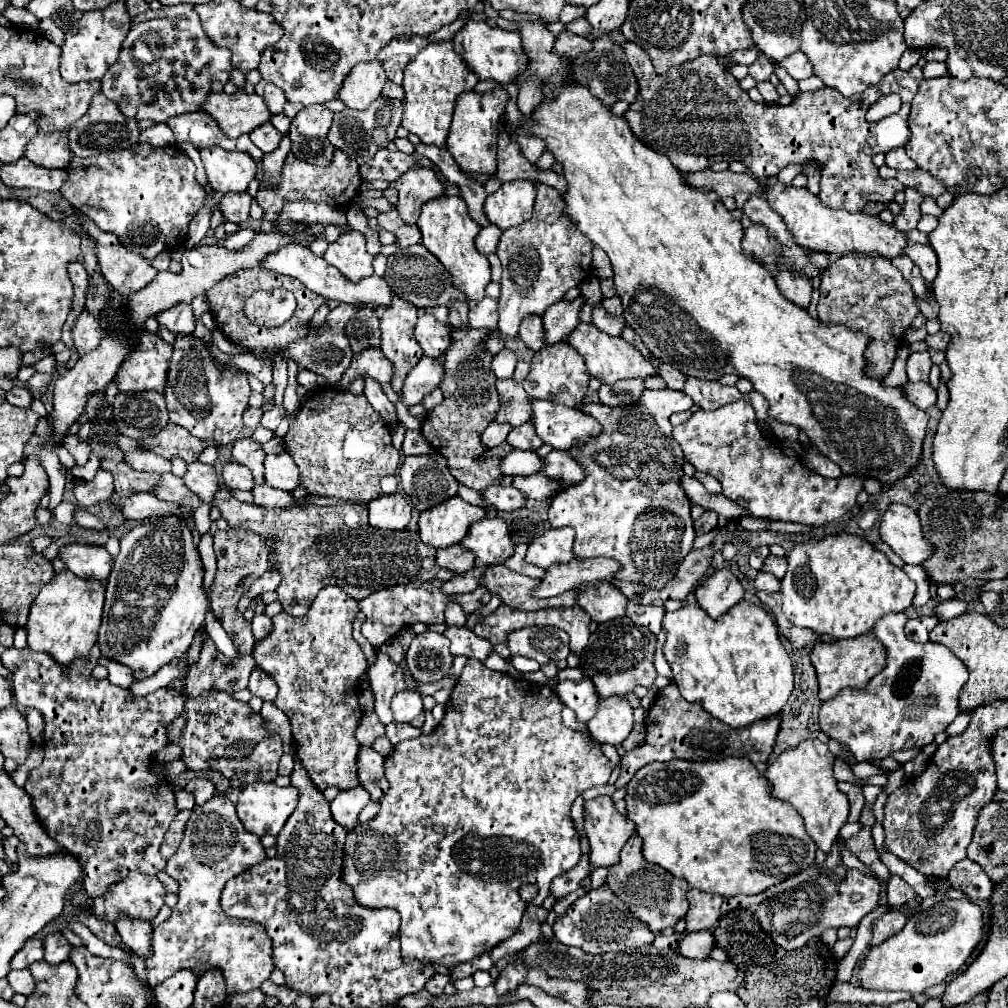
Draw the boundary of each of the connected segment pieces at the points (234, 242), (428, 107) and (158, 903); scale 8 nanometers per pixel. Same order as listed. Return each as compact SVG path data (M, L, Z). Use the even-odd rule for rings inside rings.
M240 229L235 234L227 236L224 246L228 249L239 249L248 244L254 237L255 233L249 229Z
M452 42L428 44L404 68L402 86L404 86L406 98L404 98L402 126L408 132L416 134L420 138L420 142L436 144L438 148L446 148L446 136L450 132L454 102L462 92L472 90L476 82L478 82L476 76L472 76L472 72L468 72L468 68L464 68L464 60L460 60L460 54L454 50Z
M132 872L124 880L118 880L116 884L112 884L112 888L108 888L108 892L104 892L102 896L92 898L88 914L96 916L98 920L106 924L116 924L116 920L122 920L122 918L136 918L136 920L152 922L156 914L160 912L160 908L164 906L164 894L166 890L156 876L144 876L144 874Z

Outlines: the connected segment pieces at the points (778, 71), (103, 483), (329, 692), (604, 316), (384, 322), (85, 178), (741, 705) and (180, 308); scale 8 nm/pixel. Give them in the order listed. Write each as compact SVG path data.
M774 68L774 74L778 76L780 84L788 90L788 94L790 94L790 96L794 96L794 92L798 92L798 82L796 82L796 80L792 80L792 78L788 76L788 72L784 72L782 68Z
M98 470L98 474L94 476L92 484L78 480L76 488L74 488L74 496L78 498L78 504L82 508L88 508L92 504L100 504L104 500L108 500L108 496L114 492L114 480L112 474L108 470Z
M326 586L320 590L310 610L302 618L280 612L272 618L272 632L256 642L254 658L258 666L270 674L280 692L274 704L290 718L294 748L300 764L318 790L338 786L338 790L356 788L360 742L354 732L362 718L358 702L358 686L368 662L352 636L352 622L358 602L342 588Z
M596 302L596 304L592 304L592 324L596 324L596 328L600 328L602 332L606 332L610 336L620 336L622 328L624 328L624 318L604 312L602 302Z
M394 296L388 308L376 308L376 316L382 330L382 352L394 364L392 388L400 394L406 374L422 358L422 348L414 338L418 308L400 300L400 296Z
M136 144L124 152L102 152L100 156L78 158L70 162L68 180L60 194L72 208L86 214L104 232L114 232L120 242L146 260L158 252L168 252L186 240L188 224L204 206L206 194L196 180L194 162L178 148L152 148Z
M742 600L724 616L720 616L720 620L712 620L696 602L690 602L680 610L666 612L662 628L666 630L664 656L672 668L672 680L688 702L700 702L706 712L732 728L764 720L784 708L788 696L794 690L794 670L792 660L780 642L776 624L764 608Z
M176 304L176 308L170 308L168 312L160 312L156 320L160 326L166 326L174 334L194 332L194 316L192 316L190 306L186 304Z

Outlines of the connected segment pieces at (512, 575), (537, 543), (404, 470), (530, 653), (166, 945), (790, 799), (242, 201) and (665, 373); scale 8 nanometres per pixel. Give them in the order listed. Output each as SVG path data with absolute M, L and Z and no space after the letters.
M496 564L488 568L482 584L502 598L514 610L542 610L542 608L572 608L576 606L576 590L568 590L556 598L538 598L534 596L534 588L542 584L540 578L530 578L518 574L504 564Z
M548 528L530 544L526 562L542 568L550 568L552 564L558 562L568 562L574 558L572 546L574 546L572 528L558 528L558 530Z
M428 454L408 456L400 466L400 486L420 512L456 496L458 482L448 468L434 468Z
M532 626L516 630L508 636L508 648L512 656L520 654L524 658L536 660L538 664L566 660L570 654L568 634L554 626Z
M214 796L204 806L194 806L184 840L164 868L164 872L180 884L180 890L172 916L154 928L154 956L146 960L150 986L164 982L182 968L196 972L198 978L210 968L220 968L228 994L256 990L270 978L274 968L272 942L264 926L224 916L224 910L220 908L224 884L264 858L266 854L260 838L244 830L234 804L226 796Z
M804 740L804 744L798 744L796 748L782 752L764 770L764 778L772 784L770 794L796 808L796 812L804 818L806 832L826 854L830 852L830 846L834 844L840 828L846 824L850 808L848 798L836 788L836 778L832 774L834 760L836 756L820 740Z
M248 192L228 194L228 196L222 196L220 210L228 222L244 224L250 218L250 202L252 202L252 196Z
M666 362L660 364L660 376L664 378L666 386L672 388L672 390L682 390L684 384L686 384L686 376L680 370L676 370L670 364L666 364Z

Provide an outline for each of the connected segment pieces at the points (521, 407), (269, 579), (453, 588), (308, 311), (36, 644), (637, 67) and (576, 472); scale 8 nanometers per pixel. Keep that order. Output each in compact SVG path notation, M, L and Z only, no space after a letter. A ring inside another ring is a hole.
M518 362L516 372L510 378L500 378L496 382L496 390L500 396L500 412L496 414L494 422L506 422L512 428L522 426L530 420L532 408L528 402L528 394L522 388L522 382L530 370L530 364Z
M268 570L268 572L264 572L264 576L260 576L260 578L252 584L250 592L240 600L240 604L238 604L238 612L242 614L242 612L246 610L246 606L250 604L252 598L258 598L264 590L276 590L278 584L280 584L280 574L278 574L276 570Z
M472 568L472 572L458 574L452 580L444 582L444 592L446 594L462 594L462 592L472 592L476 586L480 586L480 576L484 576L484 568Z
M252 268L252 270L240 270L232 276L226 276L224 280L220 280L220 284L212 286L208 292L206 292L206 300L210 304L210 312L214 314L214 320L218 324L218 328L238 346L244 346L246 350L256 350L256 348L262 348L262 350L284 350L290 342L296 342L300 340L300 336L308 336L310 332L310 320L312 320L312 314L316 312L316 308L324 302L322 296L316 296L316 292L308 290L304 284L300 284L300 280L292 280L292 277L286 275L277 275L277 278L268 278L268 272L260 270L260 268ZM268 288L286 288L290 290L296 300L298 300L298 306L296 306L296 312L294 312L294 318L290 318L286 324L282 324L280 328L266 328L263 326L254 326L246 320L244 316L244 302L250 298L250 292L254 290L268 290Z
M60 570L36 596L26 624L28 646L36 652L48 652L56 662L70 664L76 656L86 656L96 644L96 632L102 620L104 584L84 580L70 570Z
M626 42L624 52L628 56L628 62L638 78L640 84L640 98L630 104L630 110L624 114L628 120L632 132L636 138L640 138L646 146L652 150L666 154L672 164L688 174L688 172L698 172L704 168L710 168L714 162L730 162L738 160L742 162L756 178L770 178L776 176L782 168L788 164L806 164L806 162L818 162L822 166L822 182L820 182L820 202L832 210L848 210L848 212L860 212L866 202L890 202L898 192L904 192L904 186L892 178L884 180L878 178L878 168L874 166L872 158L878 152L890 152L894 148L906 146L910 138L908 130L908 112L910 112L910 102L918 90L918 84L922 80L922 72L918 66L912 70L900 70L890 72L884 76L876 88L868 88L868 92L862 92L860 96L852 96L852 100L840 96L834 88L822 88L816 92L800 92L788 106L780 104L754 104L746 90L738 86L738 80L714 58L714 56L698 56L696 60L690 60L688 64L682 64L680 68L670 68L664 76L654 72L650 56L634 42ZM886 94L900 94L902 98L902 108L900 112L880 120L878 124L866 122L866 112L872 102L876 102L880 96Z
M552 450L544 458L544 468L540 472L544 472L546 476L552 476L552 480L560 480L560 484L566 484L566 486L570 486L576 480L584 480L584 470L564 450Z

